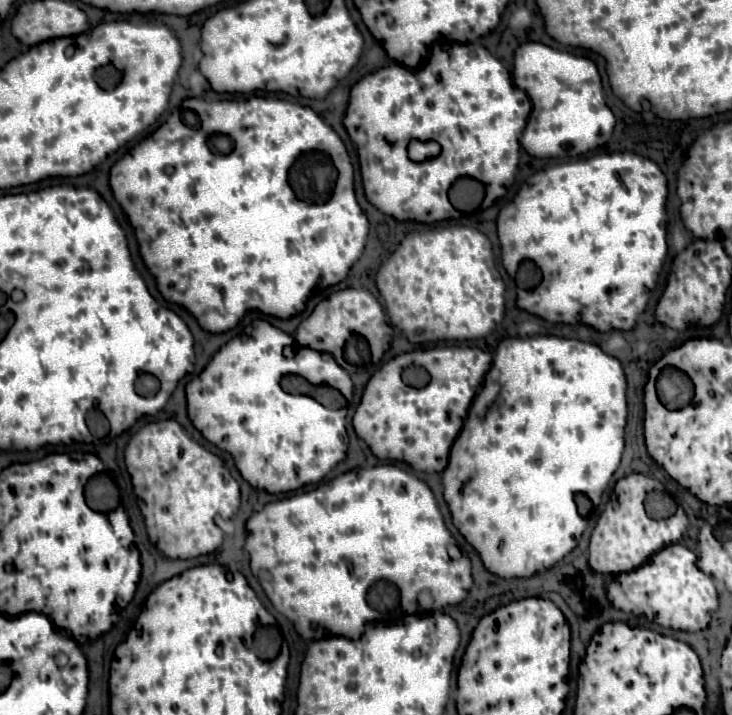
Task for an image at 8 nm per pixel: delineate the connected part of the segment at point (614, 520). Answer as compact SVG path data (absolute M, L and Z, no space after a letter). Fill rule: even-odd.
M629 474L621 480L617 480L615 484L615 494L619 500L619 508L607 508L603 512L603 516L599 518L593 536L591 536L591 544L589 544L589 566L595 572L601 572L605 576L617 576L621 572L629 572L633 568L639 568L641 564L645 564L657 550L675 544L677 540L681 540L681 536L687 530L687 516L683 510L677 510L677 514L673 514L667 520L651 520L643 508L643 500L647 490L663 489L663 485L645 474Z

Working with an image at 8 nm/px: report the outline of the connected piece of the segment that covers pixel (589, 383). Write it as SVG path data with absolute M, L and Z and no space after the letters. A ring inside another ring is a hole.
M553 335L533 336L525 340L507 338L499 344L493 364L489 372L485 374L485 388L481 388L481 392L477 394L477 400L473 400L469 408L469 416L465 418L465 424L451 448L449 464L443 472L443 498L449 506L451 520L455 528L461 532L461 536L477 550L483 566L491 574L497 574L501 578L529 578L551 568L577 546L577 540L581 538L588 521L577 514L573 496L575 494L589 496L595 508L598 508L602 502L603 490L609 484L613 472L617 470L621 454L623 454L623 432L625 432L625 422L627 422L625 388L627 388L625 374L619 360L613 356L607 356L597 344L579 342L571 338L557 338ZM497 396L503 398L501 402L505 402L505 406L499 406L499 400L495 400Z

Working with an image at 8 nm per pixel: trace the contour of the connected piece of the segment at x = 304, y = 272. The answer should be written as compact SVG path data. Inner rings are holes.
M253 96L249 100L231 100L231 102L205 102L197 98L183 100L179 112L173 112L161 128L157 128L151 136L147 136L143 142L131 148L117 164L113 164L109 172L109 186L123 212L129 216L129 222L135 230L135 238L139 242L139 254L147 270L153 274L161 296L167 302L185 306L197 318L199 326L213 334L227 332L251 310L259 310L275 318L289 318L295 312L303 312L309 294L317 286L325 284L327 288L341 282L347 276L353 262L361 256L369 232L367 216L355 200L353 166L335 130L327 126L311 108L277 98Z

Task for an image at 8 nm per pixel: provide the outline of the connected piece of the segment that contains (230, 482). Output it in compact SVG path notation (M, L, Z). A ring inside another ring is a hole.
M175 420L151 422L143 426L125 448L125 466L131 476L133 490L137 494L139 508L145 518L145 528L149 540L157 550L171 560L189 560L213 552L221 540L223 532L215 524L215 516L231 518L239 508L239 484L229 474L229 470L219 462L215 454L205 450L201 444L191 440Z

